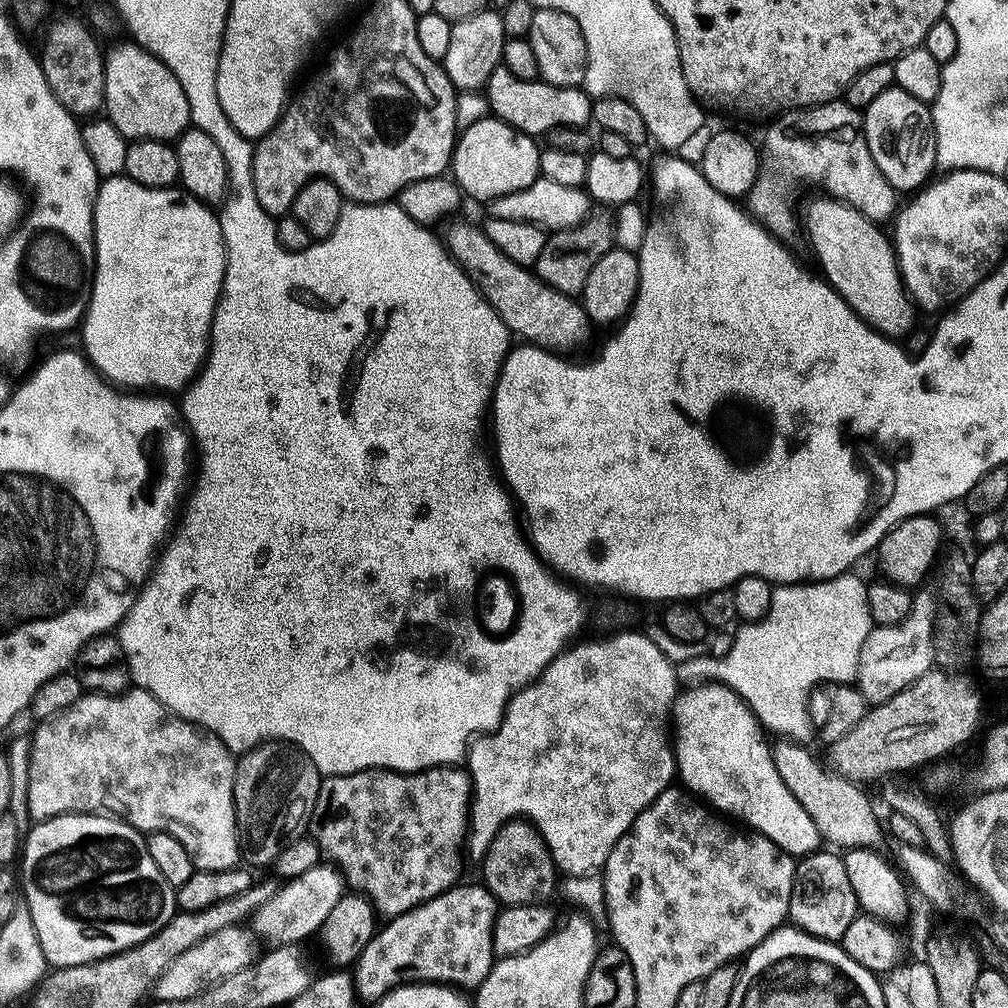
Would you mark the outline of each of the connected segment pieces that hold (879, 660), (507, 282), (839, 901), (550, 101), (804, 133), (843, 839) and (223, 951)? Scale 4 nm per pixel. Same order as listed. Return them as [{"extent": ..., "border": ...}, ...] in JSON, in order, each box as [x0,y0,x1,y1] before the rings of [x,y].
[{"extent":[857,590,942,705],"border":[[[920,590],[915,593],[910,618],[898,626],[886,626],[885,628],[873,627],[870,638],[866,638],[866,646],[862,646],[862,658],[860,670],[857,676],[860,693],[868,699],[869,705],[885,704],[890,702],[902,690],[906,690],[914,682],[918,682],[928,672],[933,671],[938,660],[938,621],[942,611],[941,601],[932,592]]]},{"extent":[442,223,594,354],"border":[[[449,223],[447,225],[448,233],[442,236],[448,255],[468,273],[468,277],[475,282],[489,306],[502,318],[502,322],[506,322],[509,332],[515,334],[519,339],[521,336],[524,339],[521,341],[527,342],[529,345],[547,348],[557,354],[572,354],[575,348],[582,347],[591,338],[594,325],[588,319],[588,312],[579,299],[562,294],[550,285],[543,284],[536,277],[533,269],[518,266],[518,262],[512,261],[490,240],[483,227],[475,228],[472,224],[456,223]]]},{"extent":[788,850,861,944],"border":[[[821,850],[803,857],[797,863],[794,894],[790,898],[788,911],[791,927],[800,929],[807,936],[825,940],[827,944],[840,944],[846,937],[846,930],[850,930],[861,915],[859,900],[850,883],[843,855],[832,850]]]},{"extent":[486,66,593,138],"border":[[[502,66],[490,78],[486,99],[491,115],[533,138],[547,137],[559,128],[587,129],[593,123],[593,97],[584,88],[559,88],[543,82],[522,82]]]},{"extent":[766,102,898,225],"border":[[[847,102],[820,104],[817,108],[806,108],[794,112],[785,112],[771,121],[768,128],[766,148],[772,159],[772,168],[780,176],[788,180],[801,180],[804,184],[813,184],[821,188],[833,200],[840,200],[858,210],[875,224],[887,225],[898,211],[898,193],[886,182],[886,174],[878,170],[878,162],[874,162],[874,154],[870,154],[870,146],[864,137],[864,117]]]},{"extent":[772,738,886,850],"border":[[[787,738],[781,739],[779,743],[772,750],[778,774],[782,774],[786,790],[790,790],[790,794],[802,802],[802,810],[814,818],[814,826],[818,826],[821,841],[836,850],[879,849],[884,836],[886,840],[886,828],[882,820],[876,817],[876,808],[871,798],[864,793],[865,789],[833,772],[825,761],[823,764],[803,743]]]},{"extent":[154,927,262,1002],"border":[[[247,927],[227,928],[194,946],[194,950],[186,950],[182,958],[175,960],[162,974],[154,989],[155,999],[159,1002],[186,1002],[190,998],[198,998],[215,984],[226,978],[234,978],[234,974],[242,974],[242,970],[253,968],[262,956],[261,941],[256,933]]]}]

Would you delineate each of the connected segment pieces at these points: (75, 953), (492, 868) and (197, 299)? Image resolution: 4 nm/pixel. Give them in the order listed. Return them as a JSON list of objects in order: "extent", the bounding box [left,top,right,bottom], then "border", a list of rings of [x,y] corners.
[{"extent":[22,814,178,969],"border":[[[73,814],[37,823],[27,833],[26,839],[23,841],[23,864],[22,900],[30,910],[30,918],[34,918],[34,930],[38,930],[38,942],[42,942],[42,950],[53,969],[92,964],[95,960],[106,960],[109,956],[117,956],[120,952],[128,952],[131,948],[137,948],[140,944],[144,944],[150,938],[157,936],[178,915],[177,889],[173,888],[170,882],[163,877],[162,872],[158,870],[157,863],[150,856],[145,833],[132,827],[123,819],[113,818],[108,814]]]},{"extent":[482,820,558,908],"border":[[[514,820],[506,824],[482,861],[483,887],[494,894],[496,903],[509,908],[547,905],[558,892],[558,869],[542,834],[529,821]]]},{"extent":[82,178,228,394],"border":[[[127,178],[105,179],[96,199],[96,279],[92,286],[92,301],[88,304],[88,314],[82,321],[82,352],[88,357],[89,364],[109,384],[120,390],[151,390],[156,394],[183,393],[200,375],[200,369],[208,358],[208,349],[212,346],[212,323],[216,317],[216,308],[220,305],[227,265],[228,247],[224,244],[220,217],[209,205],[176,188],[147,188]]]}]

